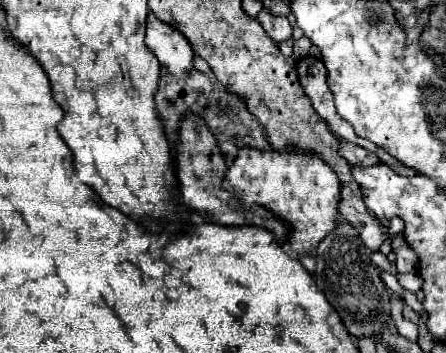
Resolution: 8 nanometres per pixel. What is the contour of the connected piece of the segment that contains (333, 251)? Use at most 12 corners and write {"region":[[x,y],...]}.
{"region":[[349,223],[317,247],[315,283],[353,337],[391,319],[391,297]]}

